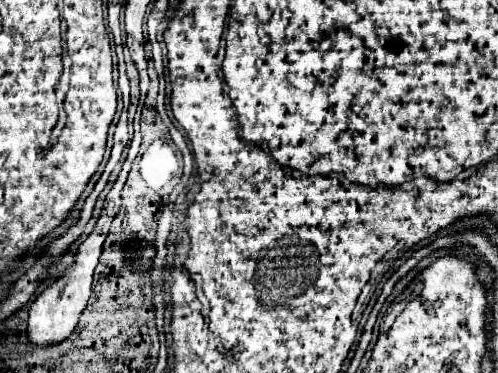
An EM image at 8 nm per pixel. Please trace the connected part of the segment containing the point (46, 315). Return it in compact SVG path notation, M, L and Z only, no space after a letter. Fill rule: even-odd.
M136 131L134 137L132 137L132 143L130 143L130 153L128 153L128 157L124 161L124 167L122 167L122 171L120 171L114 187L110 189L110 193L108 193L108 197L104 201L104 207L100 211L100 217L98 217L92 233L86 237L84 243L80 243L78 251L74 253L74 263L58 279L54 279L32 301L30 311L28 311L28 337L30 337L32 343L36 343L36 345L52 345L52 343L58 343L58 341L66 339L74 331L74 327L78 323L78 317L84 311L84 307L88 303L88 297L92 293L92 275L94 275L94 269L96 269L100 253L102 253L102 243L104 243L104 239L108 235L112 219L116 217L116 213L120 209L120 189L122 189L122 185L126 181L126 175L130 171L130 165L132 165L134 157L138 155L138 149L140 149L140 133Z

